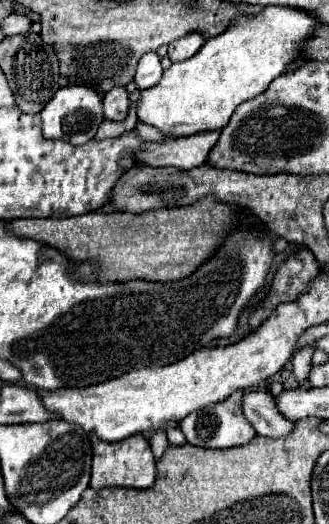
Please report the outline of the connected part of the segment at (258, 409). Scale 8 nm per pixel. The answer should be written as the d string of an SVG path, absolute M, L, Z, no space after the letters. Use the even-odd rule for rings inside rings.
M262 391L244 393L242 409L244 409L244 417L260 435L282 437L292 431L292 421L280 415L280 411L276 409L274 397L268 393L262 393Z

